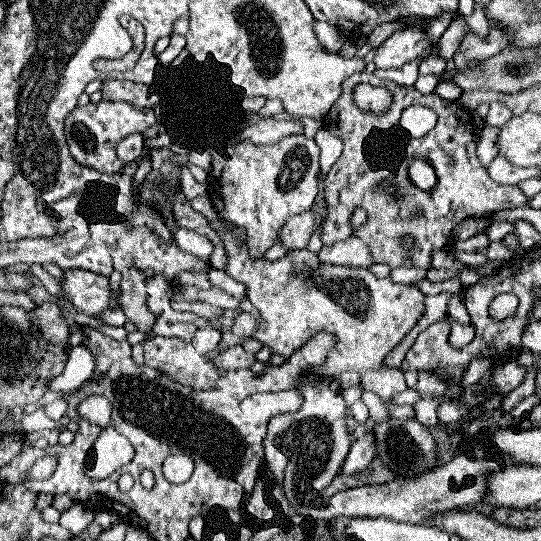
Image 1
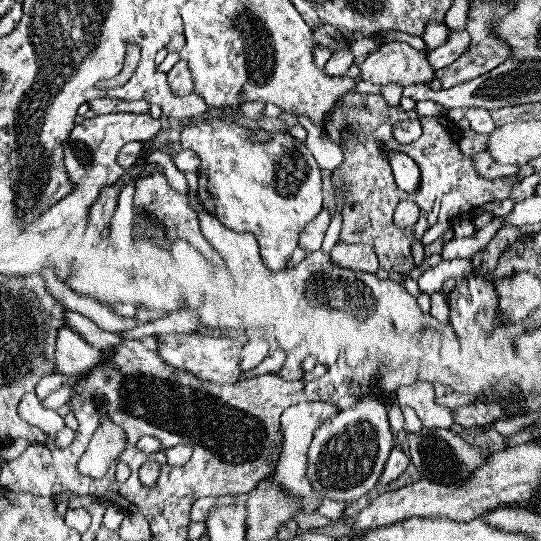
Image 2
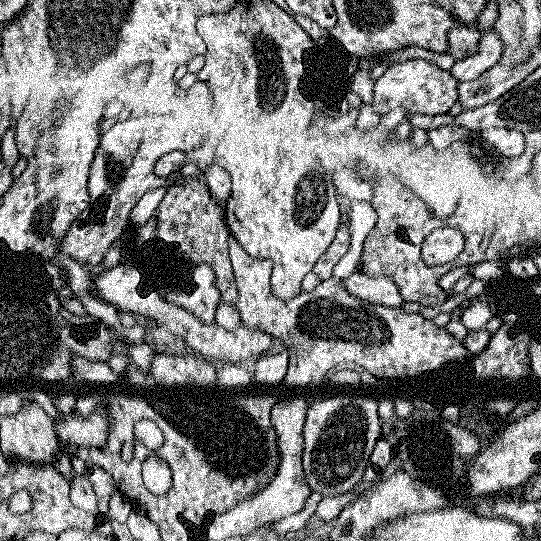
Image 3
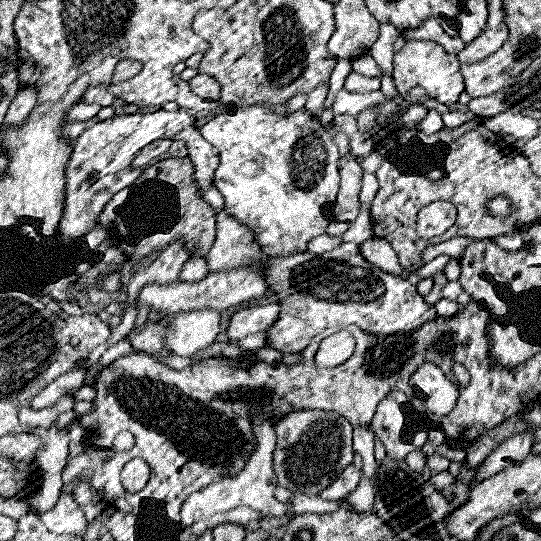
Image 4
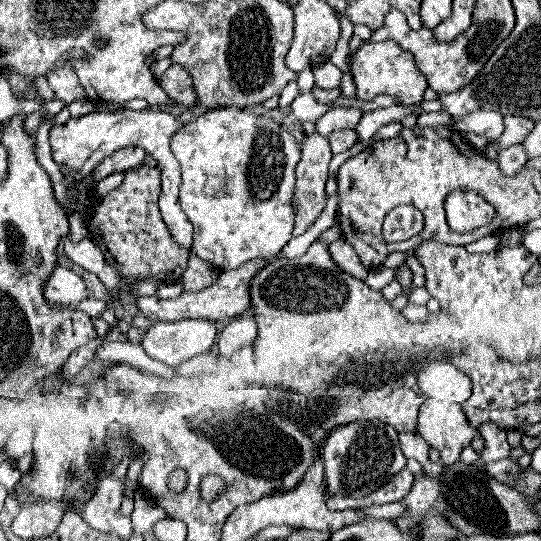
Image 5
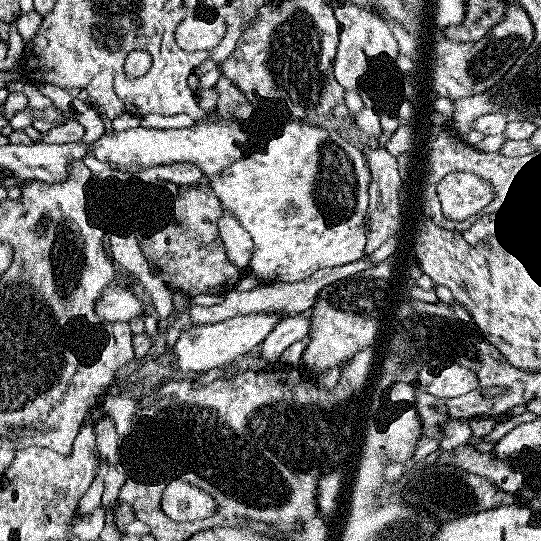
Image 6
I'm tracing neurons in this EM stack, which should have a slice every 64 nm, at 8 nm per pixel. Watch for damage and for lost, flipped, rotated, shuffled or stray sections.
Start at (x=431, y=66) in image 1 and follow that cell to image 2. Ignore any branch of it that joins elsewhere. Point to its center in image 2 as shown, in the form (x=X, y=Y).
(x=515, y=83)

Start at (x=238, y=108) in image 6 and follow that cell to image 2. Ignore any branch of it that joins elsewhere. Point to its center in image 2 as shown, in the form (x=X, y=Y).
(x=181, y=80)

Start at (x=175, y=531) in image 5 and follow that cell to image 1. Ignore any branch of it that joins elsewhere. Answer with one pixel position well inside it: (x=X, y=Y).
(x=136, y=538)

